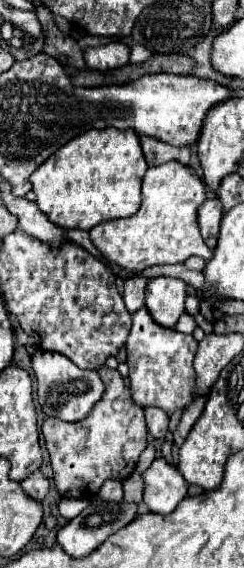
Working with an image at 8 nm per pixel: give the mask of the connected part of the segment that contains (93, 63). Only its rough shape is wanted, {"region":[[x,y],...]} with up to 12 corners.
{"region":[[107,43],[85,49],[85,63],[109,71],[129,63],[129,47]]}

